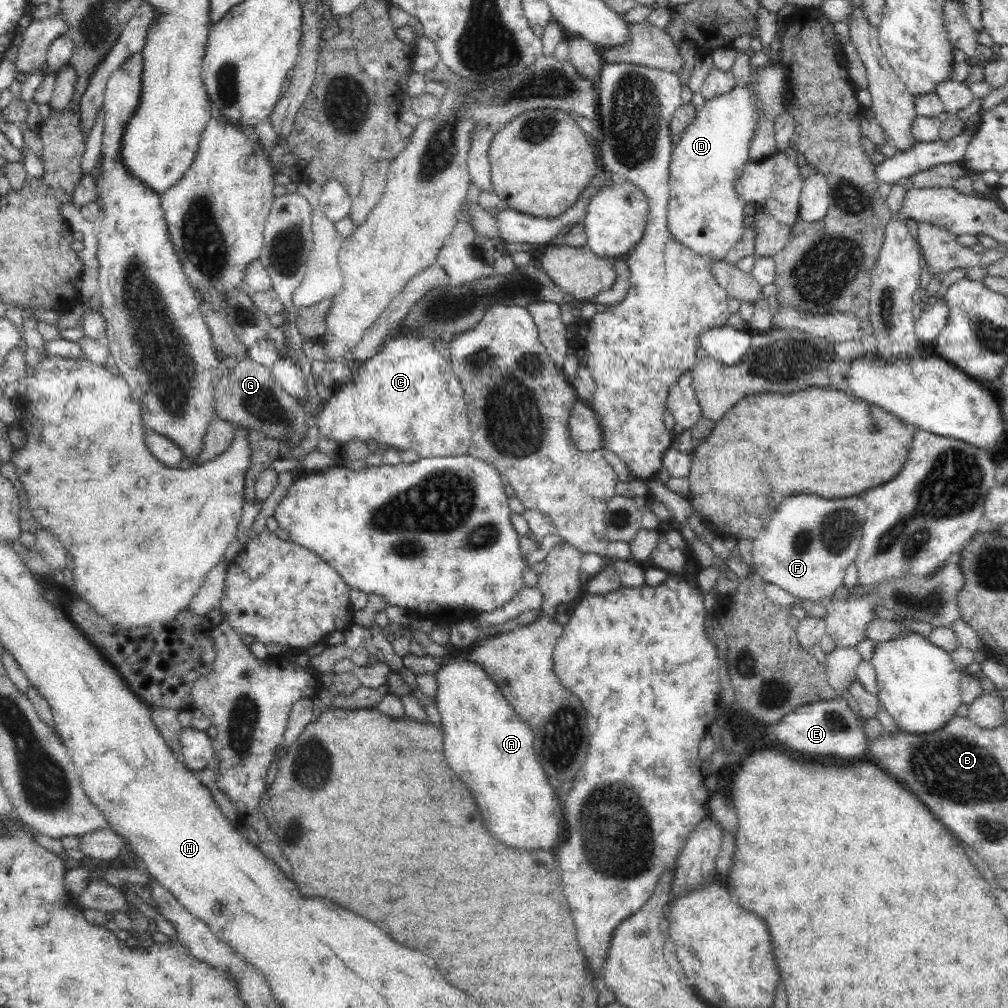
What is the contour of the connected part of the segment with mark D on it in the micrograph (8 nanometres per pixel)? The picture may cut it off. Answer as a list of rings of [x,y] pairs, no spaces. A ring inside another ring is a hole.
[[[735,85],[729,93],[705,101],[695,120],[685,128],[680,142],[674,148],[669,162],[670,196],[666,208],[668,233],[674,240],[708,260],[724,260],[730,248],[740,240],[747,220],[744,219],[742,201],[734,193],[732,182],[738,178],[742,166],[748,161],[748,148],[759,120],[757,104],[750,97],[750,88]]]

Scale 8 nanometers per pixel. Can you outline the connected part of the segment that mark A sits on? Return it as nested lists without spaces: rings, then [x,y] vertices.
[[[449,653],[442,656],[442,665],[436,672],[437,689],[433,700],[441,718],[444,756],[450,768],[474,792],[486,828],[504,844],[516,848],[544,848],[550,850],[558,843],[563,832],[561,797],[550,787],[548,776],[536,760],[533,747],[534,733],[516,714],[498,685],[479,664]]]

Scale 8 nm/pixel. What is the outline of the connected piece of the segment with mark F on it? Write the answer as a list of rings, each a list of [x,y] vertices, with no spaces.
[[[814,494],[784,498],[772,520],[767,522],[753,541],[753,565],[766,583],[775,584],[801,601],[821,602],[844,585],[846,569],[855,562],[862,542],[867,507],[860,498],[824,500]]]

